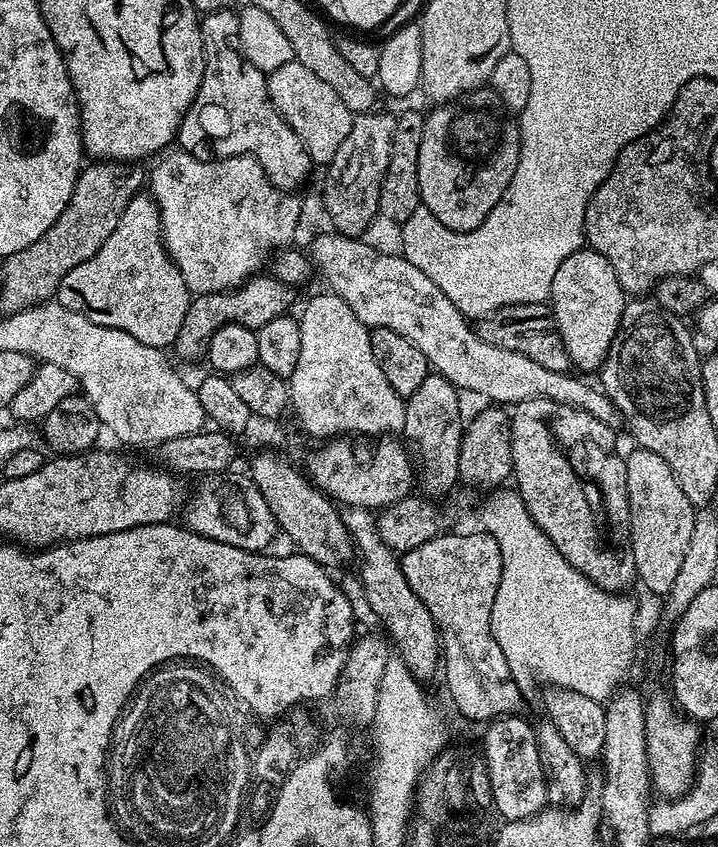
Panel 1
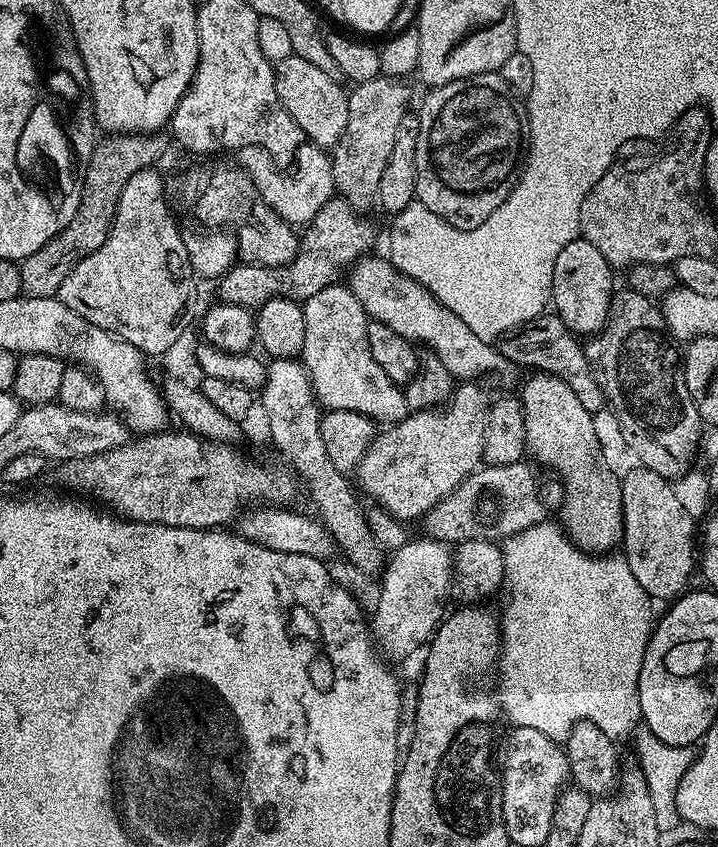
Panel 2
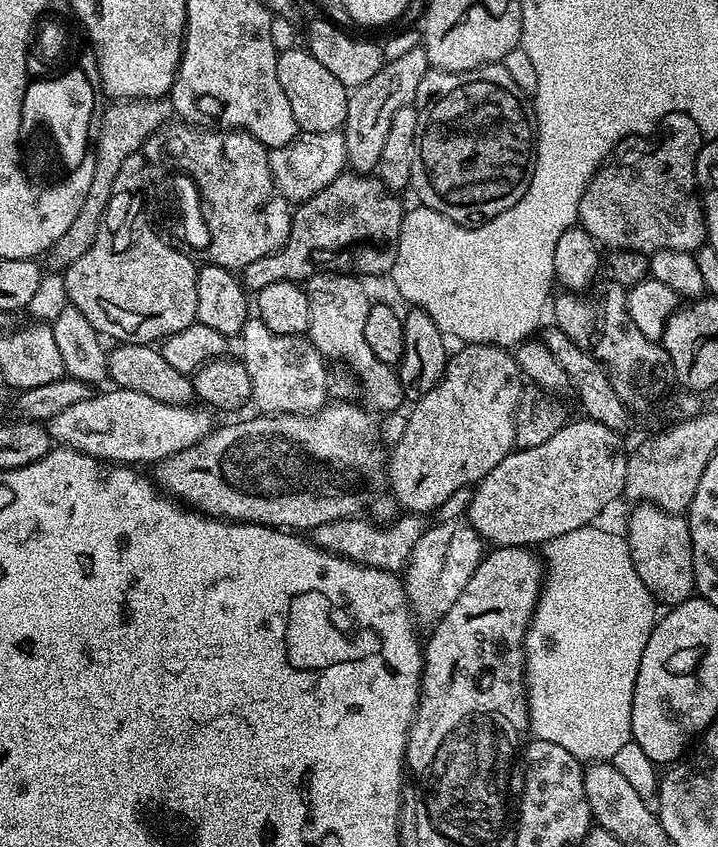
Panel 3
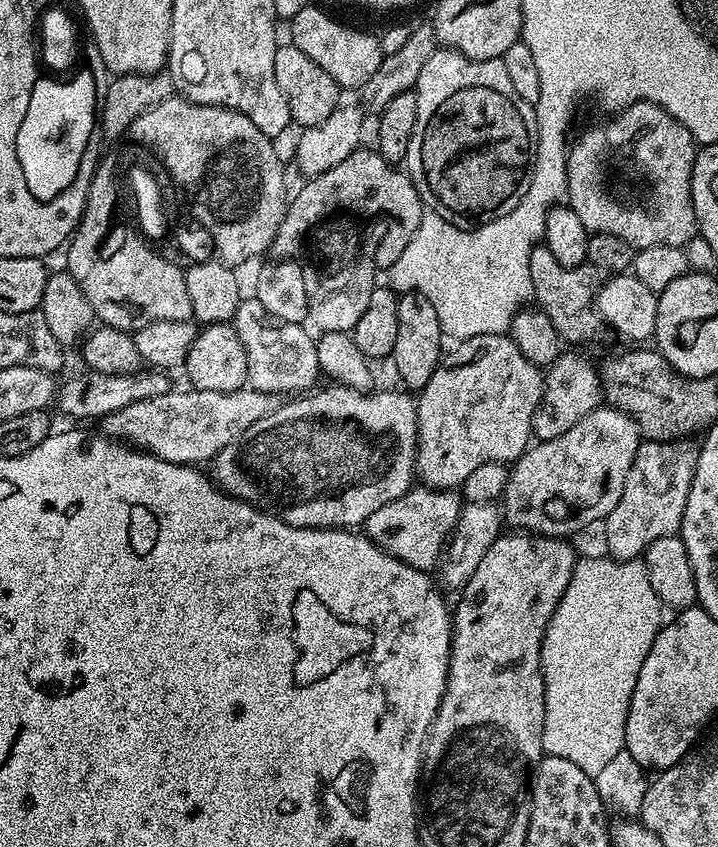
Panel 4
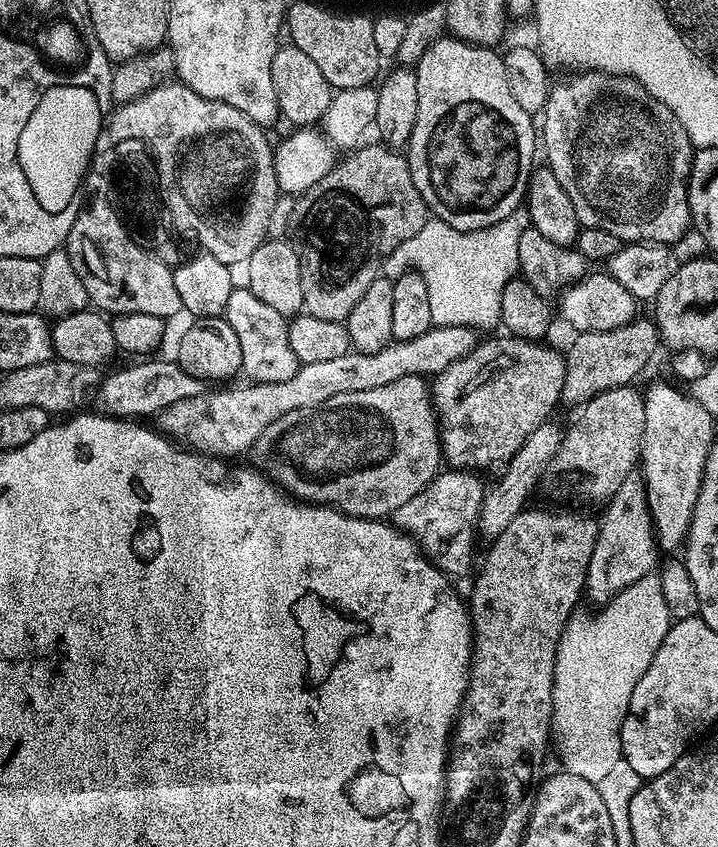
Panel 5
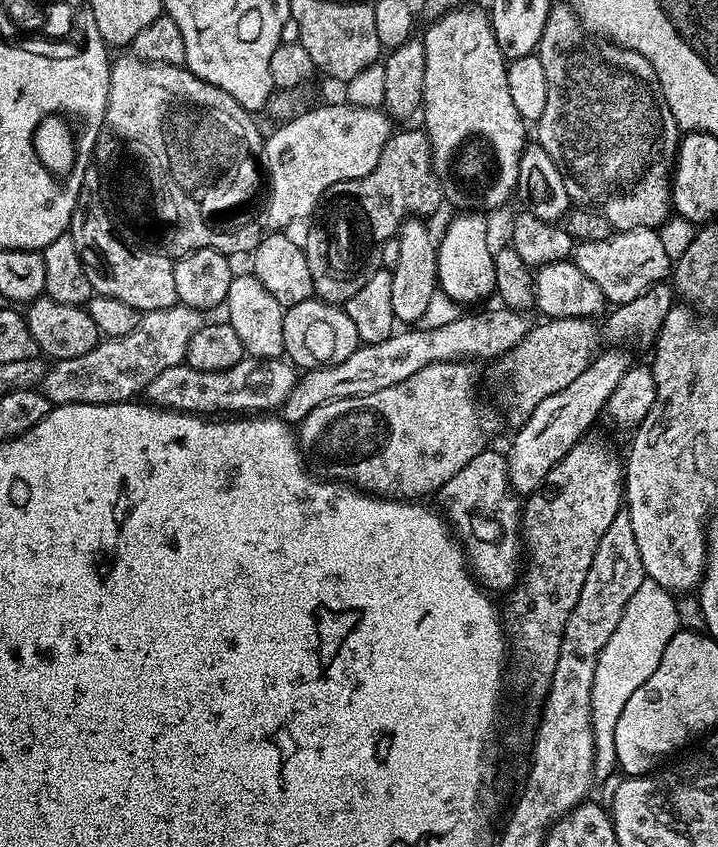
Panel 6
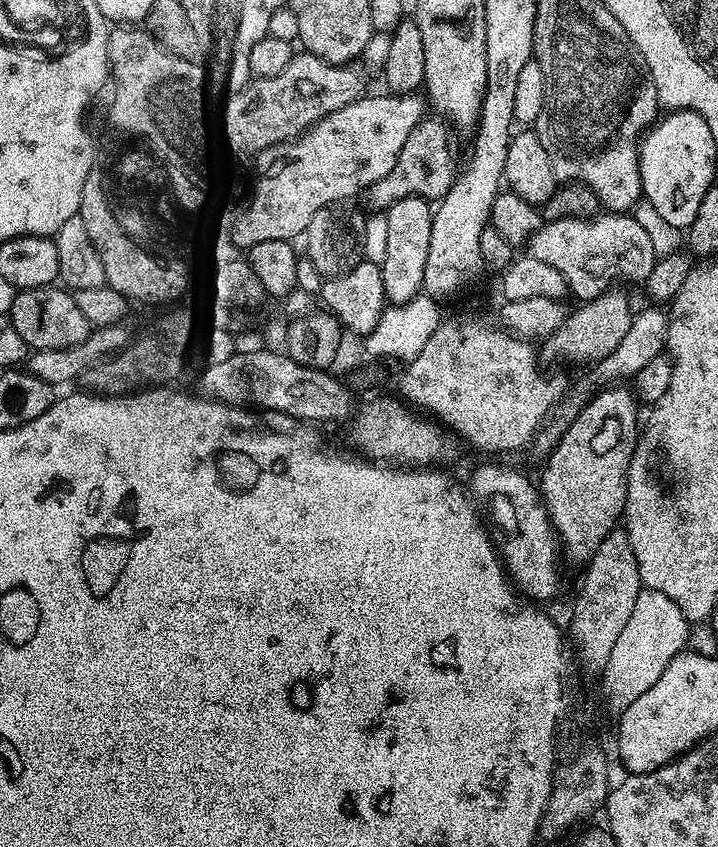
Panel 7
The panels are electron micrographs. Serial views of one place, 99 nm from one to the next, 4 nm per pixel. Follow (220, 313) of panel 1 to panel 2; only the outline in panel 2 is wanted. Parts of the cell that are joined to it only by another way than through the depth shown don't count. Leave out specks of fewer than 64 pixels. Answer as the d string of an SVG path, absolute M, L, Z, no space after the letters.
M333 195L303 229L300 245L289 264L254 266L237 262L219 277L219 299L225 304L240 304L246 309L255 310L274 298L297 302L314 298L318 290L326 290L326 286L337 283L357 260L364 259L375 249L372 247L376 244L376 228L364 216L367 215L346 202L343 196Z

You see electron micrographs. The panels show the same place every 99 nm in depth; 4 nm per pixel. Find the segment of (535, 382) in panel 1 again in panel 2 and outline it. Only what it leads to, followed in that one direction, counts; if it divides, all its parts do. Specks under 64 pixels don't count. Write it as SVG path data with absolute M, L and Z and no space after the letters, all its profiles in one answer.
M369 254L364 259L357 260L346 276L347 287L352 289L358 302L362 302L364 313L368 317L386 322L386 326L402 334L402 338L438 354L446 370L450 370L457 381L476 382L481 379L479 376L505 367L503 355L497 349L495 352L492 349L495 347L489 341L478 338L478 334L474 334L474 330L470 330L470 326L462 322L462 318L446 310L446 306L442 306L442 302L438 302L438 298L434 298L434 294L430 294L421 284L402 275L391 260L376 255Z

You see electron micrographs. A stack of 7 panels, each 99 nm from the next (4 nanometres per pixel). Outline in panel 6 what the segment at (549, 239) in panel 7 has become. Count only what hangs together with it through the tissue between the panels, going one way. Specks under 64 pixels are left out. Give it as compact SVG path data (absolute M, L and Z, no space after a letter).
M635 228L625 232L613 231L610 238L598 242L577 243L574 262L602 290L605 301L617 306L642 295L648 287L663 281L669 275L674 260L667 256L659 231L655 228Z

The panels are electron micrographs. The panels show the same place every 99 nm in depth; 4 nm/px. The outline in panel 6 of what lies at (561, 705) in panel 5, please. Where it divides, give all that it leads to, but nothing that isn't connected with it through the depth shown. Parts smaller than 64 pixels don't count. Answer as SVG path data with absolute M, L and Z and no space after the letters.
M645 578L642 586L634 590L634 598L626 602L622 622L618 622L618 630L610 634L610 642L606 642L598 658L592 687L592 729L597 777L604 778L617 767L614 726L618 726L622 706L626 706L630 694L634 694L634 690L638 690L638 686L642 686L642 682L646 682L646 678L650 678L650 674L658 670L658 662L662 662L662 650L666 650L666 642L670 642L670 638L681 631L676 601L677 597L673 593L658 586L658 582Z

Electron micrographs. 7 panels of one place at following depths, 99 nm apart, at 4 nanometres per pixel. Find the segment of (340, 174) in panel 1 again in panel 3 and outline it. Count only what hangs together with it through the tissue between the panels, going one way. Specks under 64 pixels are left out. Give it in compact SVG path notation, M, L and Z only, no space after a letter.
M423 46L402 54L402 58L394 58L382 65L378 74L370 78L370 82L362 82L362 86L351 89L348 94L346 118L343 133L348 155L347 167L353 172L372 174L376 172L378 162L382 158L382 145L386 142L386 134L390 130L390 118L398 114L398 110L409 107L418 94L418 85L430 70L428 55Z

